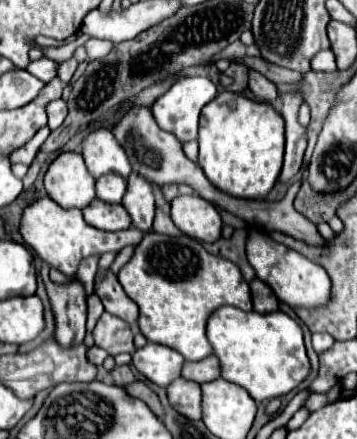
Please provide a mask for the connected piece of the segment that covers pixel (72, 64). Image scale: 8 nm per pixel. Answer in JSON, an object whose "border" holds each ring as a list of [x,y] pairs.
{"border":[[[69,59],[59,64],[58,77],[63,81],[64,84],[70,83],[75,70],[78,67],[76,59]]]}

